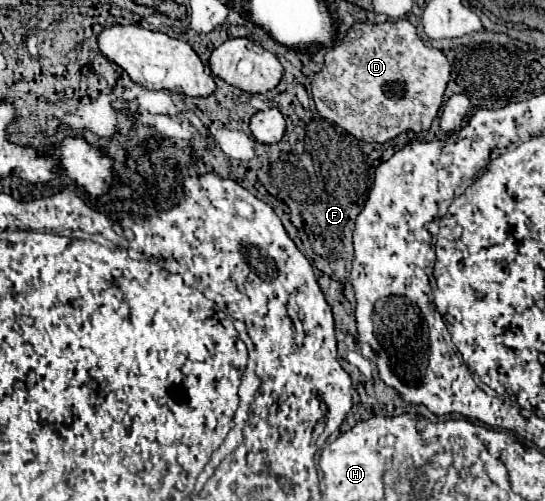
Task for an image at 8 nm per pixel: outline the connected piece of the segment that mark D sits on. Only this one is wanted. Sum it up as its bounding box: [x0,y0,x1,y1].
[311,18,451,142]

